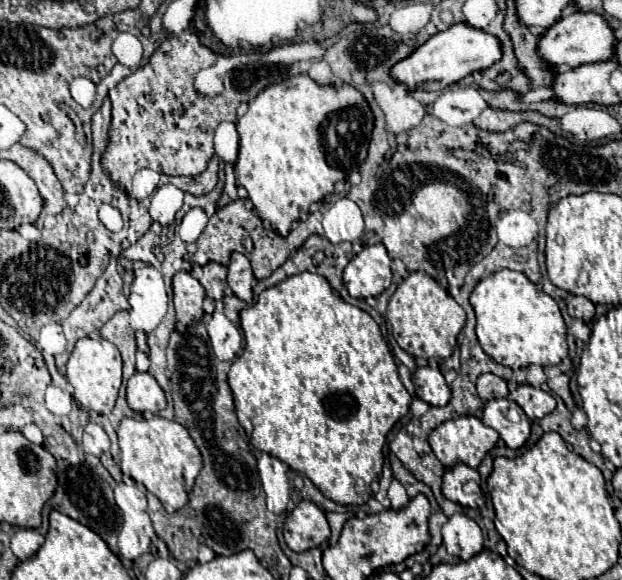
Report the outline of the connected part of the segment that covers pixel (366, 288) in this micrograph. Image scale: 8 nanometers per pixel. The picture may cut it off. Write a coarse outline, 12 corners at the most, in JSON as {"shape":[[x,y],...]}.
{"shape":[[382,243],[366,245],[344,267],[352,297],[378,297],[392,283]]}

